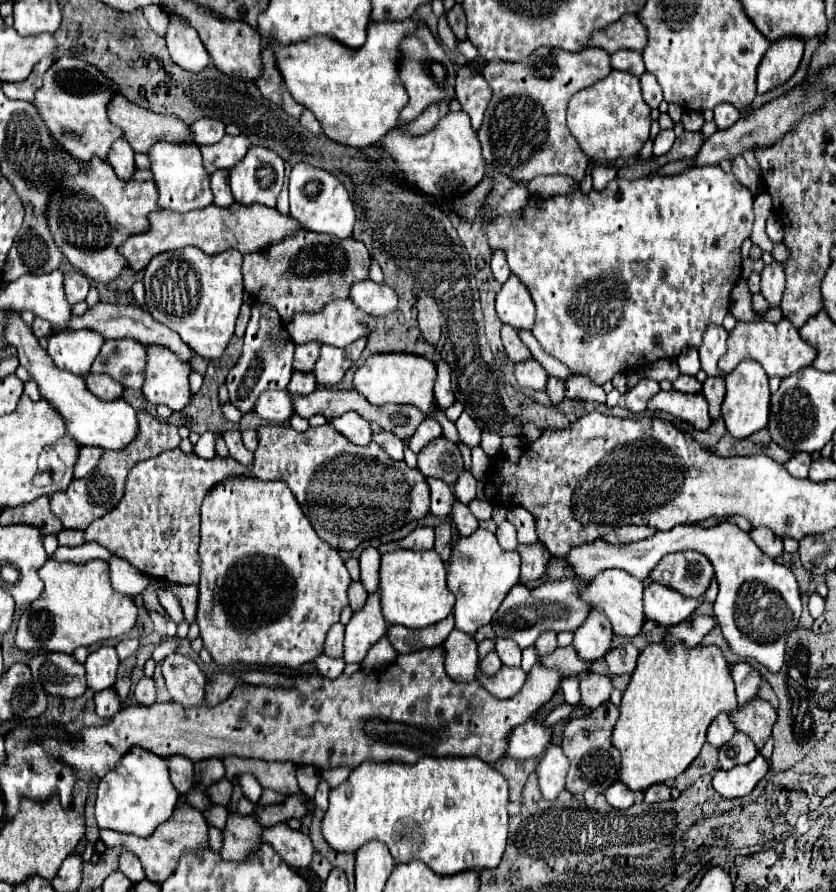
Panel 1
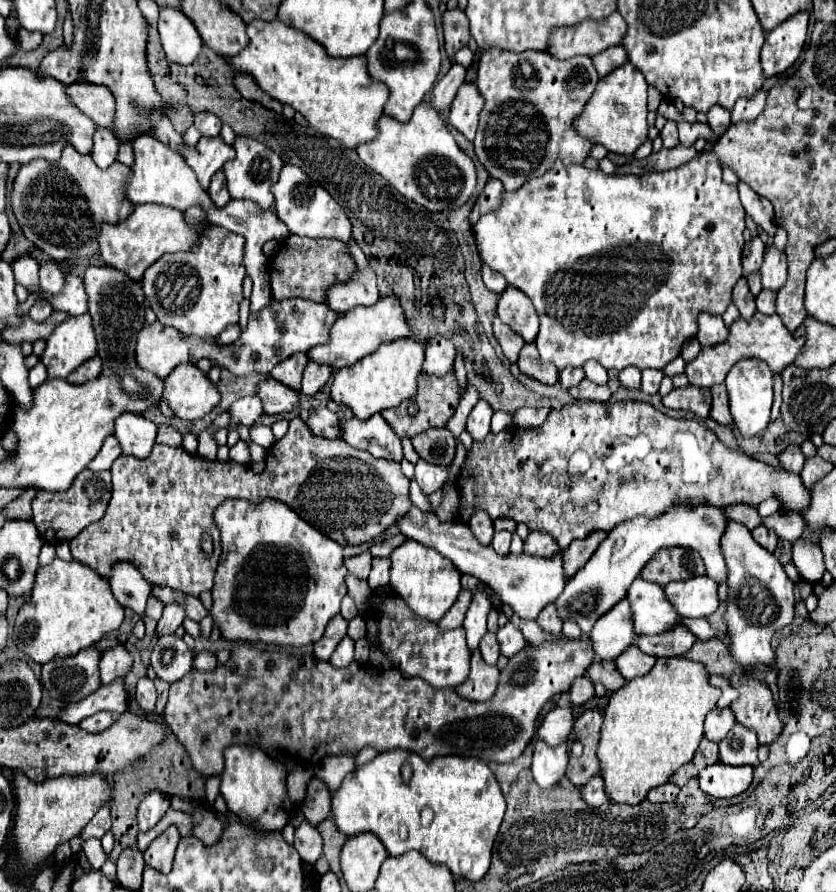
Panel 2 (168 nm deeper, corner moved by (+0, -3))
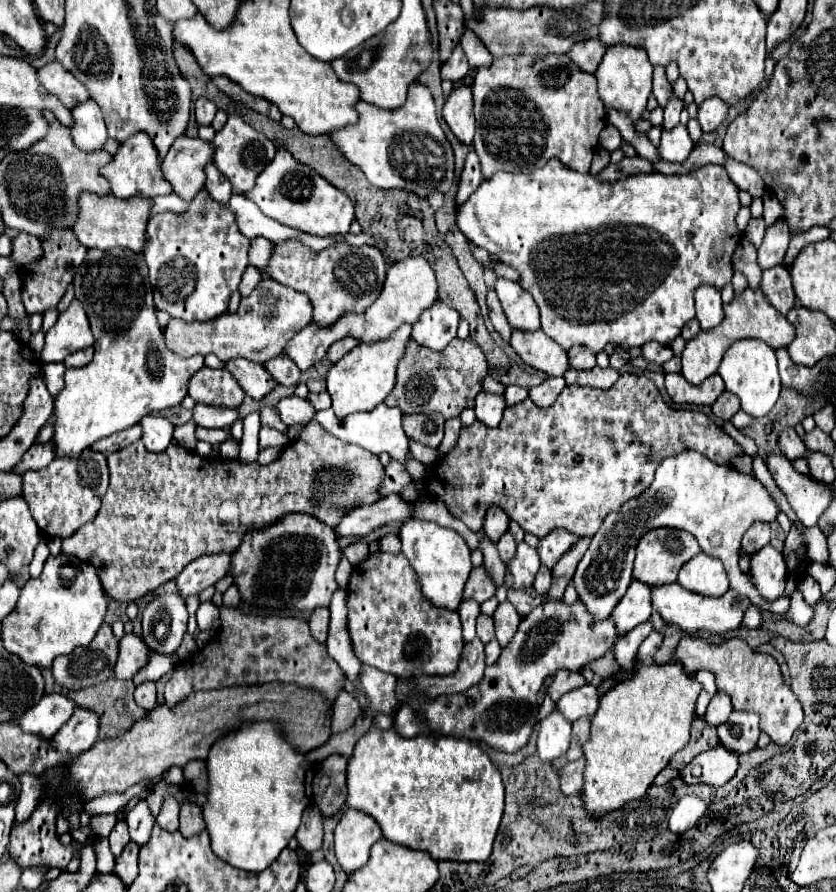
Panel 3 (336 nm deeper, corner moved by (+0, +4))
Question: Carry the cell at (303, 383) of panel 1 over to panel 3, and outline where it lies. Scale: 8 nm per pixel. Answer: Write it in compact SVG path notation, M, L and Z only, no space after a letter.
M341 339L341 341L337 341L337 343L333 343L331 347L329 347L329 351L327 351L327 361L329 363L337 363L345 353L349 353L353 347L357 345L357 341L355 339Z

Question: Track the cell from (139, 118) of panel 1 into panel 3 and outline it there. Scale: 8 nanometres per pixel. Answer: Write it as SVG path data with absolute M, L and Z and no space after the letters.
M57 61L39 69L39 81L65 107L73 107L73 103L85 103L85 99L91 99L87 87L69 71L65 71Z

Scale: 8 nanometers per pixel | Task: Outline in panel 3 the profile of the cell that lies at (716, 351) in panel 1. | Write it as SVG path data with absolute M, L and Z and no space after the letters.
M699 287L695 293L695 309L697 309L697 321L703 331L717 327L723 321L723 303L721 295L715 287Z

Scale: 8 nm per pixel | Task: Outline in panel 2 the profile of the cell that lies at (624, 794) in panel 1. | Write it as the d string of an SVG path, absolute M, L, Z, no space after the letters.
M593 776L585 786L581 786L581 798L583 802L587 802L589 806L603 806L603 804L609 804L609 798L603 790L603 782L599 776Z

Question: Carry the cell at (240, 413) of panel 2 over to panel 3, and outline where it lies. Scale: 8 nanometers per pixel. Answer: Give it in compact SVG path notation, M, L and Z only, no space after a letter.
M195 405L193 409L193 421L205 429L223 429L231 427L239 419L239 409L229 407L207 407L207 405Z

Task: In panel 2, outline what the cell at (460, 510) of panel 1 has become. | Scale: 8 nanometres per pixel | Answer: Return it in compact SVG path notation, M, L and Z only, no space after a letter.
M477 510L469 520L469 528L475 534L475 538L479 538L481 544L491 544L495 532L493 532L493 520L489 518L487 512Z

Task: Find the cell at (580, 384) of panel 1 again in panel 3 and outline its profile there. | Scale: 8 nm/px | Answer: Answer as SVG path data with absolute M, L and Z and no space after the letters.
M593 367L589 371L575 371L575 369L569 369L565 373L565 383L567 385L589 385L589 387L599 387L599 389L609 389L619 377L619 371L607 367L607 369L601 369L601 367Z

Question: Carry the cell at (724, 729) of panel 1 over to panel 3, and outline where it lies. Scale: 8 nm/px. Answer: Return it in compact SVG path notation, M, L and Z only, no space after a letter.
M719 691L719 693L711 699L711 703L709 703L709 707L707 707L705 721L707 721L711 727L717 727L717 725L725 723L725 719L729 719L731 711L733 711L733 707L731 707L729 695L723 693L723 691Z

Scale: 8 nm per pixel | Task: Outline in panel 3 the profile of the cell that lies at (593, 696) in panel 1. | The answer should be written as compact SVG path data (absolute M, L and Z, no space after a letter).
M561 669L561 671L555 675L555 679L553 679L551 687L549 687L549 695L551 695L551 699L557 703L557 701L561 699L561 695L565 695L567 691L577 689L577 687L581 687L581 685L585 685L585 683L587 683L587 681L585 681L585 677L583 677L581 673L573 673L573 671Z

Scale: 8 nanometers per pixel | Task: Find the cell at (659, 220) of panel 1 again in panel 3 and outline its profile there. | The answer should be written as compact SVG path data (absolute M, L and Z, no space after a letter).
M553 157L543 169L537 169L533 173L505 173L499 171L491 179L485 179L481 187L459 207L457 211L457 225L461 233L475 243L477 247L483 247L489 251L489 255L495 255L501 263L513 267L519 273L519 285L529 291L535 299L535 303L541 309L541 329L557 341L565 351L569 351L575 345L587 347L593 353L603 351L607 345L621 345L625 343L627 349L643 347L643 343L657 341L665 347L669 347L677 335L681 333L683 325L693 319L695 313L695 291L701 285L711 285L717 291L721 291L725 285L733 279L733 253L739 247L741 231L737 229L735 217L741 209L739 203L739 187L733 185L733 181L727 177L725 169L721 165L705 165L689 175L663 175L663 173L649 173L649 175L629 175L629 179L619 179L613 183L605 183L597 179L593 173L579 173L563 165L557 157Z

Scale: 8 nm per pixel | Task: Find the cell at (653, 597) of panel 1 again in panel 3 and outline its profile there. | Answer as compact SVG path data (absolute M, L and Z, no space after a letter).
M705 553L695 555L691 561L681 567L677 583L689 591L697 591L701 595L723 595L729 589L729 581L719 559L713 559Z

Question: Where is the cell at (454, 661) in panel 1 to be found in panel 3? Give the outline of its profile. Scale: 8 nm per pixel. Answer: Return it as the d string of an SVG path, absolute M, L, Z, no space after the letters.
M375 553L353 567L347 607L355 655L361 663L373 665L397 679L413 675L453 675L457 659L461 659L461 647L465 645L459 615L451 609L433 607L423 599L413 577L415 573L401 553Z

